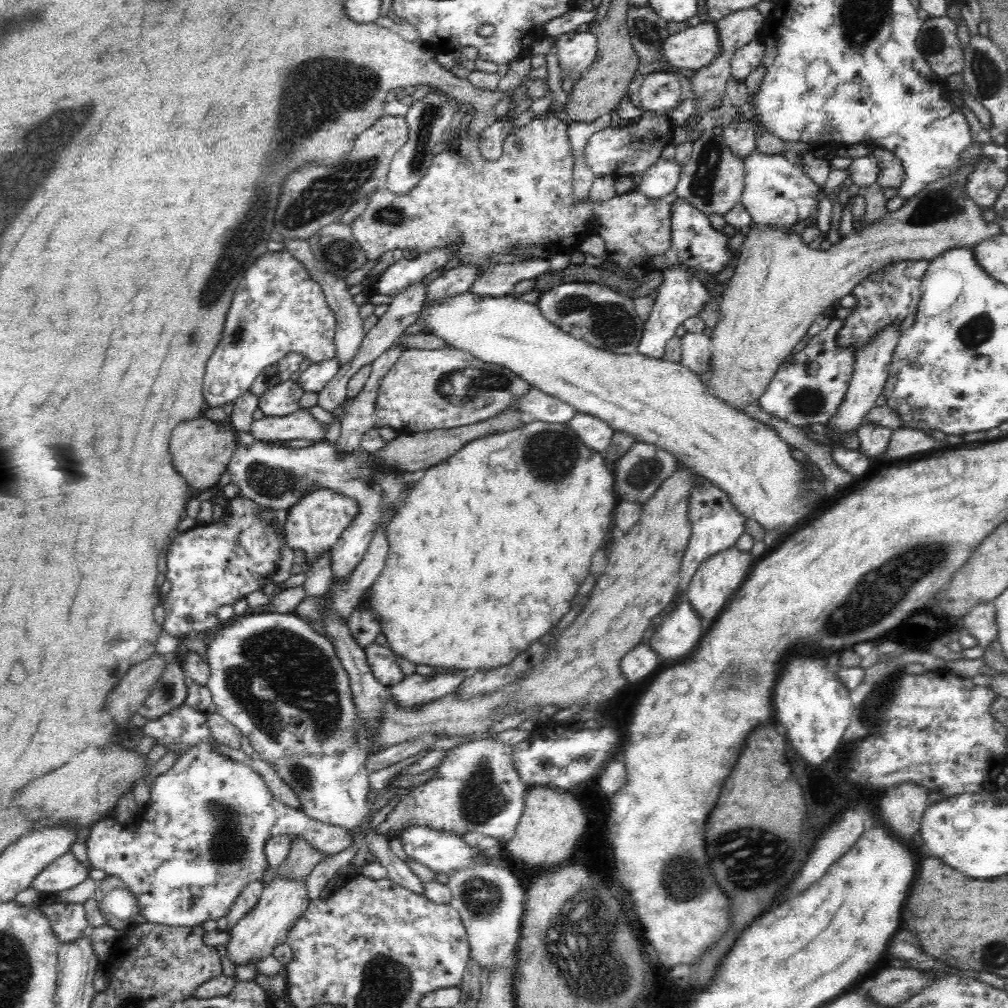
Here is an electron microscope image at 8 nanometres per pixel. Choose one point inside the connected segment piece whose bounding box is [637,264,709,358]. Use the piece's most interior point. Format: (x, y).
(682, 293)

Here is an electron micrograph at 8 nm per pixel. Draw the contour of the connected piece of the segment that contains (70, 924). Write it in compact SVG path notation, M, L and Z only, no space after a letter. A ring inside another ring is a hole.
M83 904L41 905L42 912L50 920L61 944L76 942L89 931L89 922Z

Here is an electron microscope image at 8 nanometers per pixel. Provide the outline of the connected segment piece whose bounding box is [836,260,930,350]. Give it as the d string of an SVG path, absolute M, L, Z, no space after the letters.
M903 260L890 263L883 271L872 273L860 282L852 295L858 299L858 306L851 309L850 315L842 321L842 327L837 334L838 346L853 346L860 350L880 328L888 324L901 324L902 320L917 310L922 295L922 282L930 261Z

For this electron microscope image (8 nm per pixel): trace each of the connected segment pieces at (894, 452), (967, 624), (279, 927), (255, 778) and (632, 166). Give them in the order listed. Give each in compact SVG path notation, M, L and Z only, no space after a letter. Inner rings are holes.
M900 430L893 431L889 447L887 448L887 458L916 457L918 454L932 452L936 448L936 442L931 435L920 430Z
M993 602L977 604L962 618L963 631L978 640L978 647L986 649L997 638L996 607Z
M275 877L269 885L263 888L258 906L227 930L229 938L224 946L230 956L230 961L235 967L250 967L272 955L274 948L287 942L290 930L306 912L308 906L308 891L304 883Z
M182 704L178 709L172 709L170 712L166 712L164 716L160 718L154 718L154 720L148 720L148 722L142 728L143 736L150 737L154 739L154 744L152 746L162 746L165 749L165 754L172 753L175 754L178 759L166 772L165 774L160 774L153 780L153 784L149 790L149 801L146 806L144 806L138 814L138 827L133 828L123 828L119 825L115 818L102 819L96 822L95 825L90 830L90 834L87 836L86 846L88 850L88 861L93 868L99 868L104 870L107 875L114 875L118 877L126 888L132 892L132 895L136 897L138 906L138 917L142 921L148 921L152 924L164 925L164 926L202 926L208 920L217 921L219 918L226 917L230 911L230 908L234 906L237 898L240 896L241 890L249 882L262 880L265 872L268 870L269 862L267 861L267 856L265 855L265 844L269 838L278 835L296 835L302 839L304 842L308 843L312 849L324 853L326 856L336 854L336 852L342 852L342 850L348 848L352 844L352 839L350 835L346 833L346 829L339 826L332 826L320 821L312 820L300 809L294 807L288 807L283 805L279 801L276 801L268 788L266 783L262 780L254 770L245 766L244 764L237 762L230 758L228 755L216 750L216 744L218 743L215 738L211 735L210 727L208 726L207 714L210 710L196 710L192 706L187 706Z
M644 111L638 118L624 122L624 126L602 128L597 130L587 142L586 165L596 178L612 176L618 180L624 176L642 177L650 166L661 158L662 151L671 145L674 124L668 115Z

